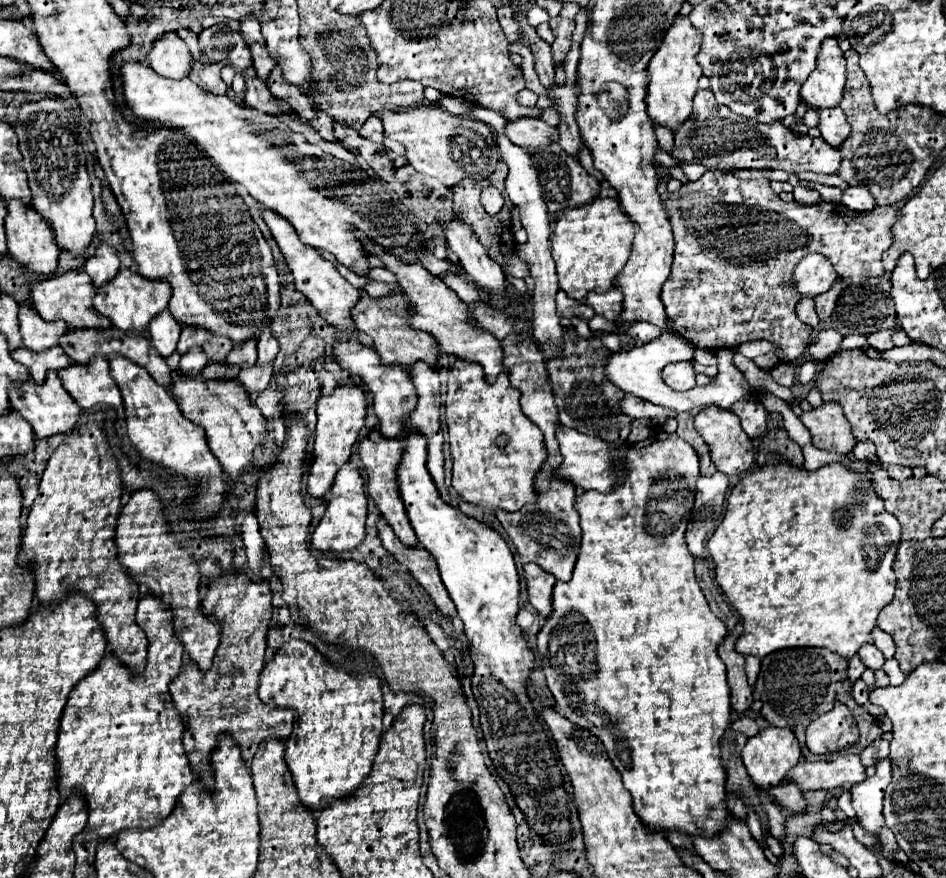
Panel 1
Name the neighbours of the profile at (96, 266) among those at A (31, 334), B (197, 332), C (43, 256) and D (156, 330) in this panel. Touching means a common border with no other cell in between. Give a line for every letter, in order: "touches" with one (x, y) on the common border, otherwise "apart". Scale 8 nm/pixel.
A: apart
B: apart
C: apart
D: apart

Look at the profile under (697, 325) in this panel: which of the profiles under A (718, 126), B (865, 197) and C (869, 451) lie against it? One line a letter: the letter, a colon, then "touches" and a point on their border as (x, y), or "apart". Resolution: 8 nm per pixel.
A: touches (718, 169)
B: touches (857, 210)
C: apart

